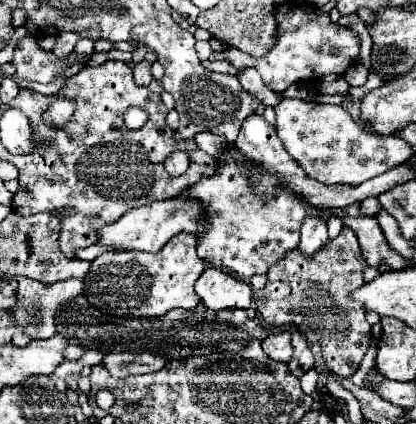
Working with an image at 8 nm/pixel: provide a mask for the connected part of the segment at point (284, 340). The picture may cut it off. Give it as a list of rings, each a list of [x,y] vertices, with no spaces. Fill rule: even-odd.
[[[282,331],[282,333],[268,335],[268,339],[262,341],[262,349],[264,349],[264,353],[266,353],[270,359],[288,363],[288,359],[292,359],[290,333],[288,333],[288,331]]]

